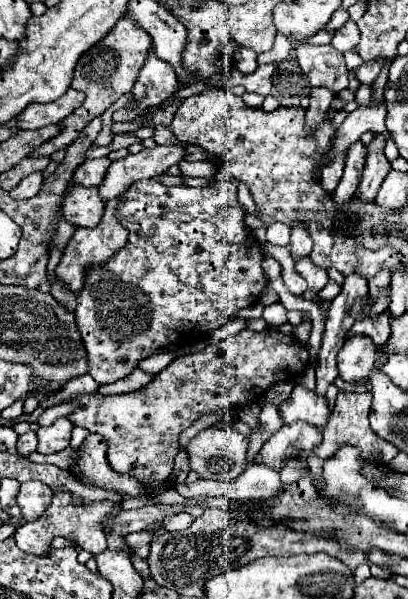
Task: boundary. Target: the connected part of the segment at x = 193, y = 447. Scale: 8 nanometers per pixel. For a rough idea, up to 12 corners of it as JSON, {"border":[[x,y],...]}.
{"border":[[204,428],[186,446],[202,480],[234,480],[248,438]]}

